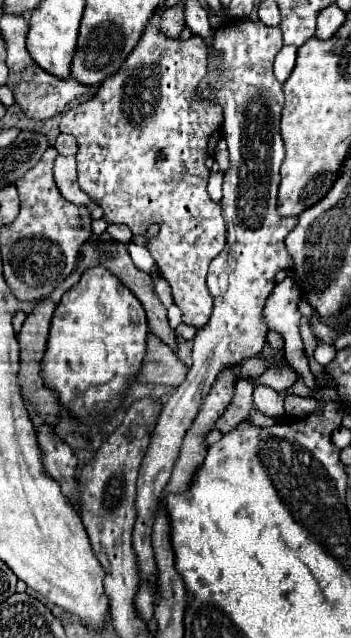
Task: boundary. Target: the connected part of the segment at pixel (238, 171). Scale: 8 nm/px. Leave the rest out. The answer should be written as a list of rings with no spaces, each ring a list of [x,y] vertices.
[[[237,19],[217,29],[215,47],[223,53],[221,67],[225,67],[225,75],[207,73],[201,87],[197,87],[197,95],[221,105],[225,113],[223,137],[227,139],[231,167],[223,179],[221,209],[227,227],[227,243],[209,265],[207,287],[215,299],[211,321],[199,329],[193,339],[193,365],[185,383],[173,391],[159,415],[137,479],[137,521],[133,529],[133,549],[137,555],[141,583],[135,597],[135,607],[145,621],[153,617],[155,603],[155,591],[147,577],[155,573],[151,531],[157,501],[169,483],[181,441],[197,417],[201,399],[209,393],[217,373],[229,363],[257,357],[261,353],[269,331],[263,319],[265,299],[275,287],[275,275],[279,271],[289,273],[293,269],[293,259],[285,247],[285,237],[297,225],[297,217],[277,215],[277,189],[281,181],[279,167],[285,157],[285,147],[279,133],[283,91],[281,83],[273,75],[273,61],[283,47],[281,29],[267,27],[261,21]]]

